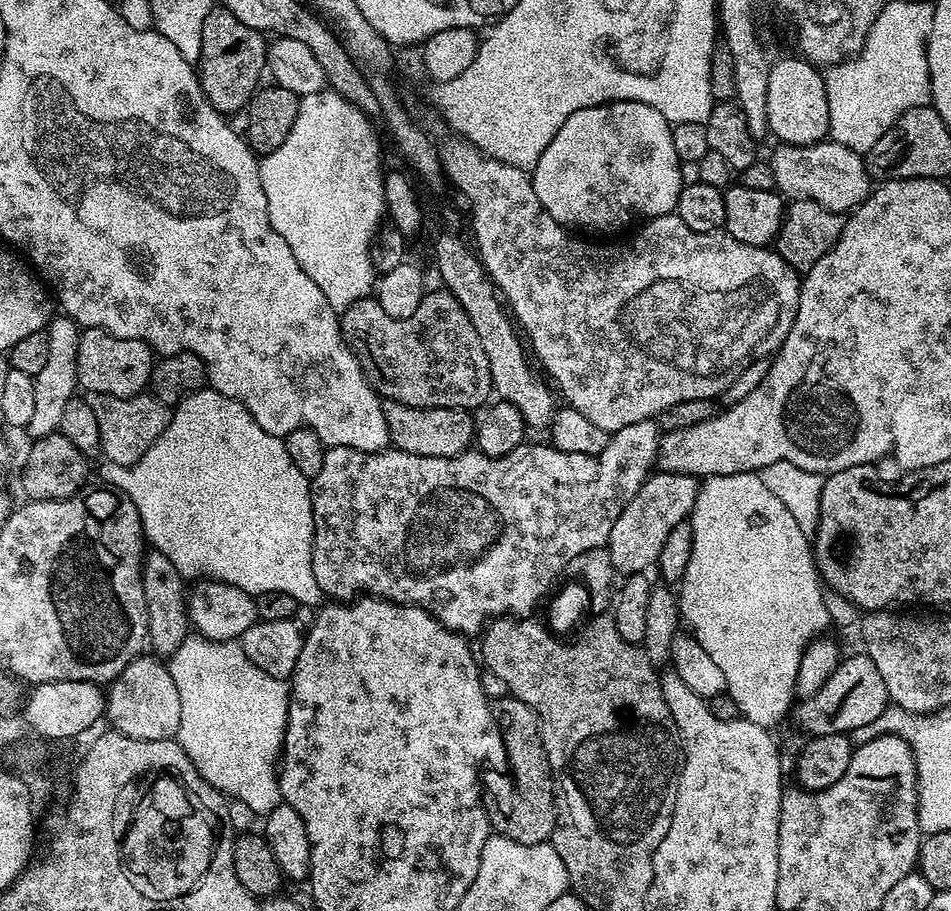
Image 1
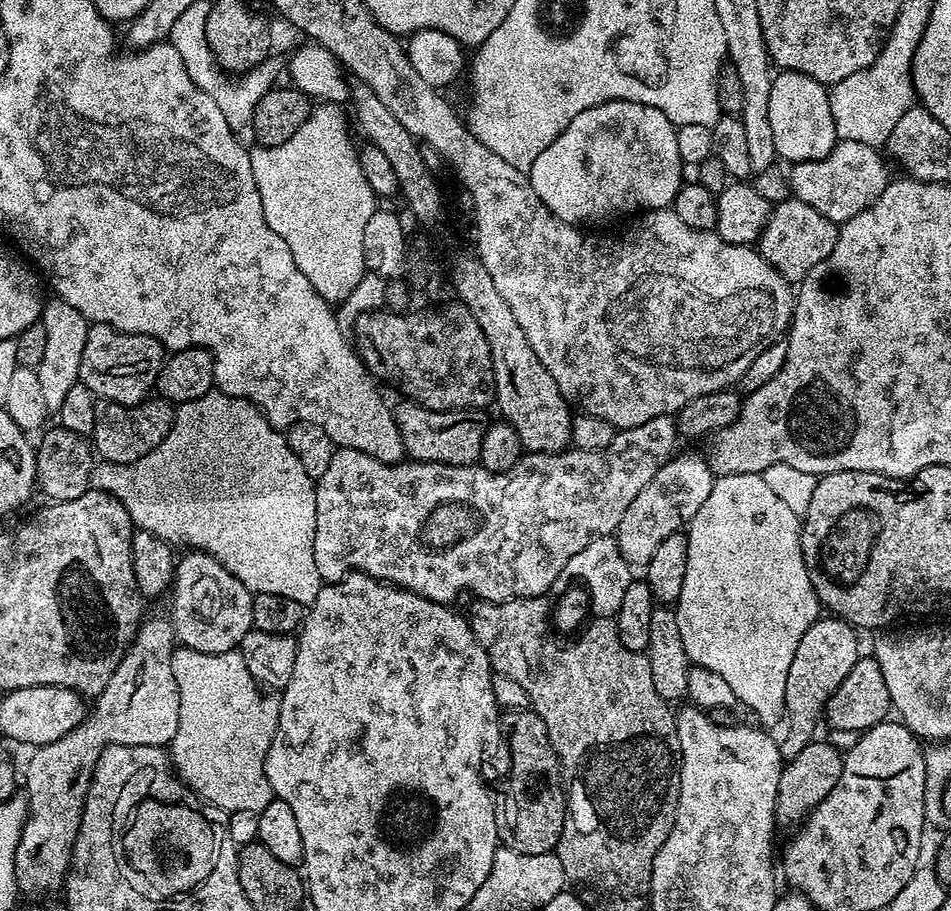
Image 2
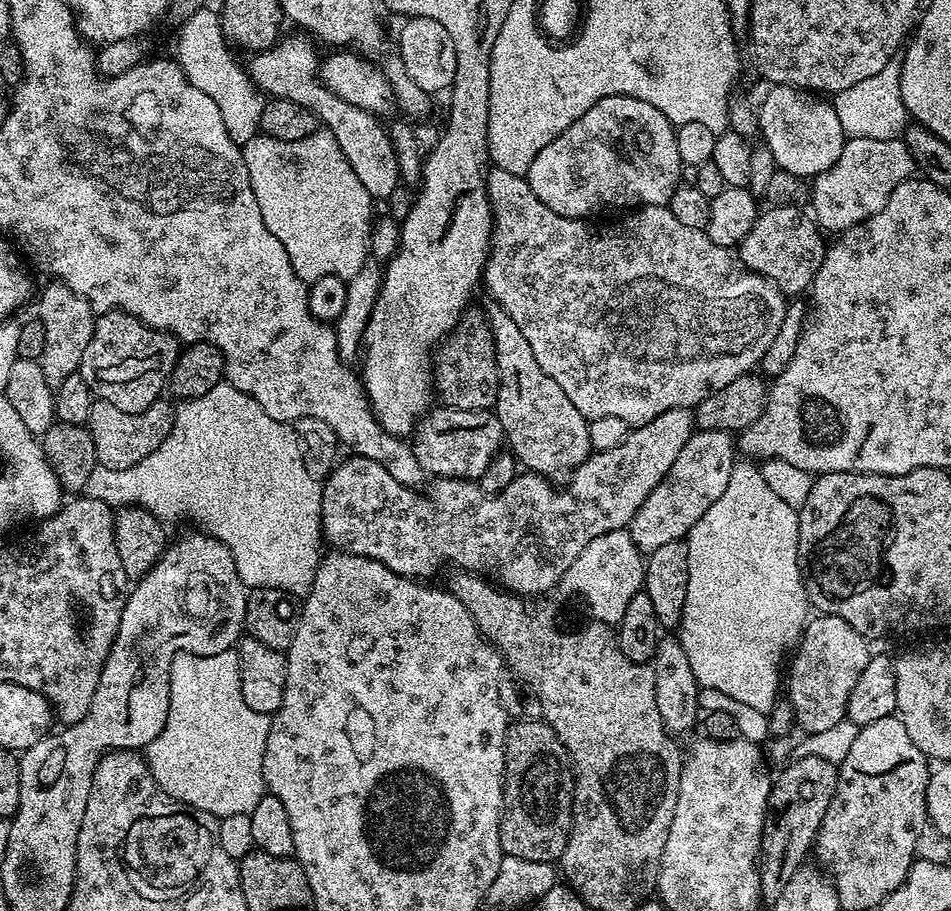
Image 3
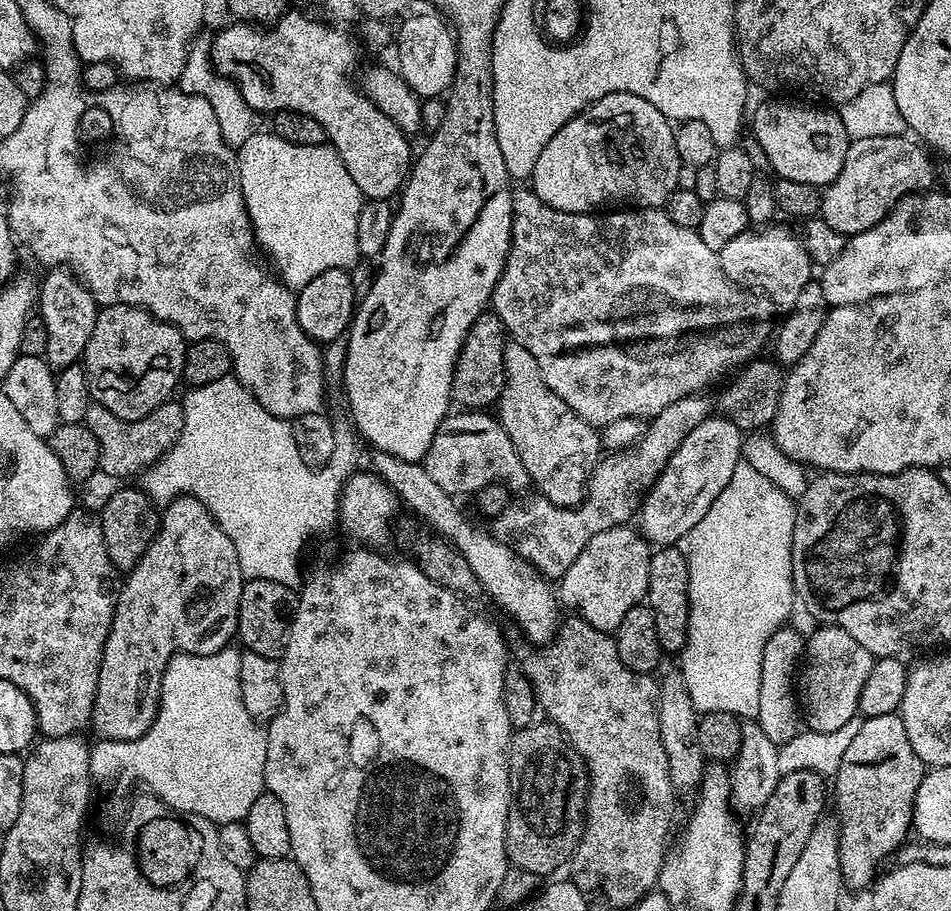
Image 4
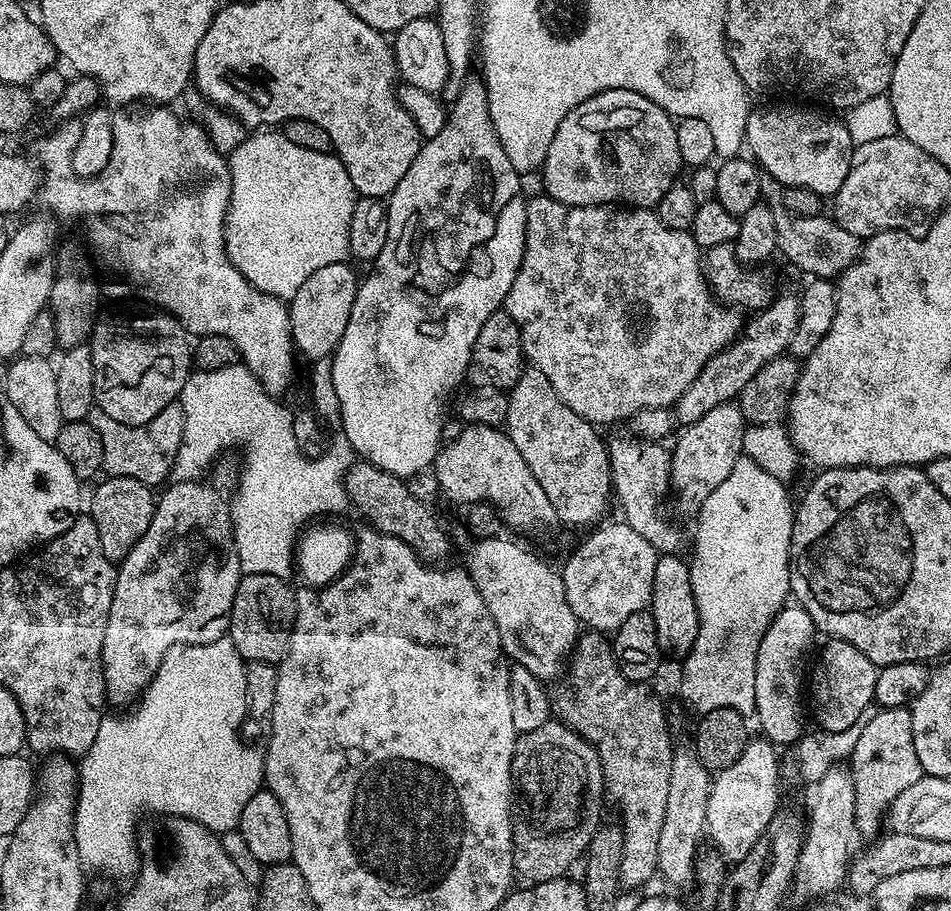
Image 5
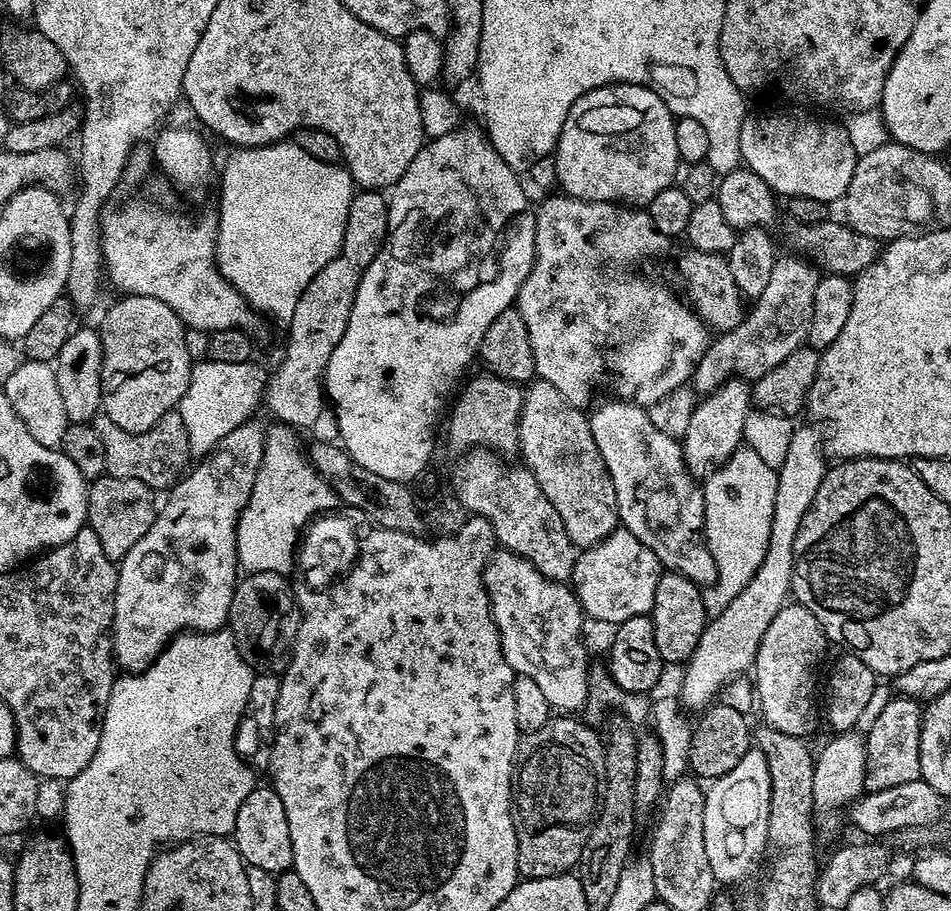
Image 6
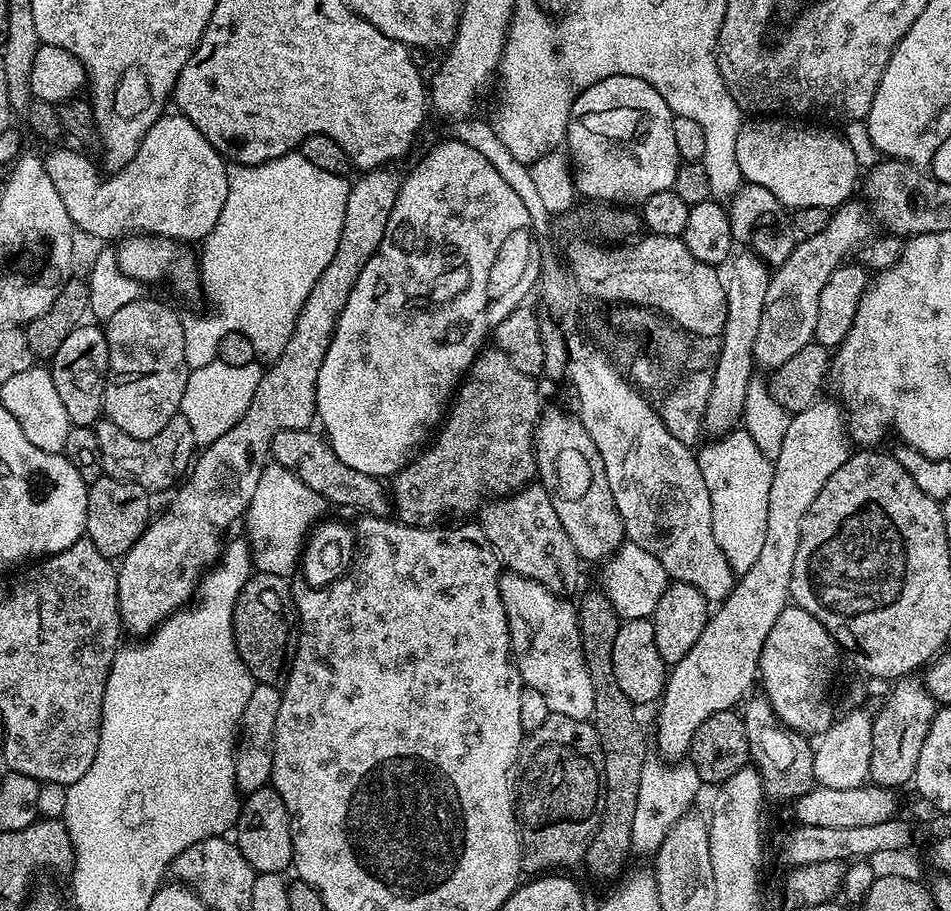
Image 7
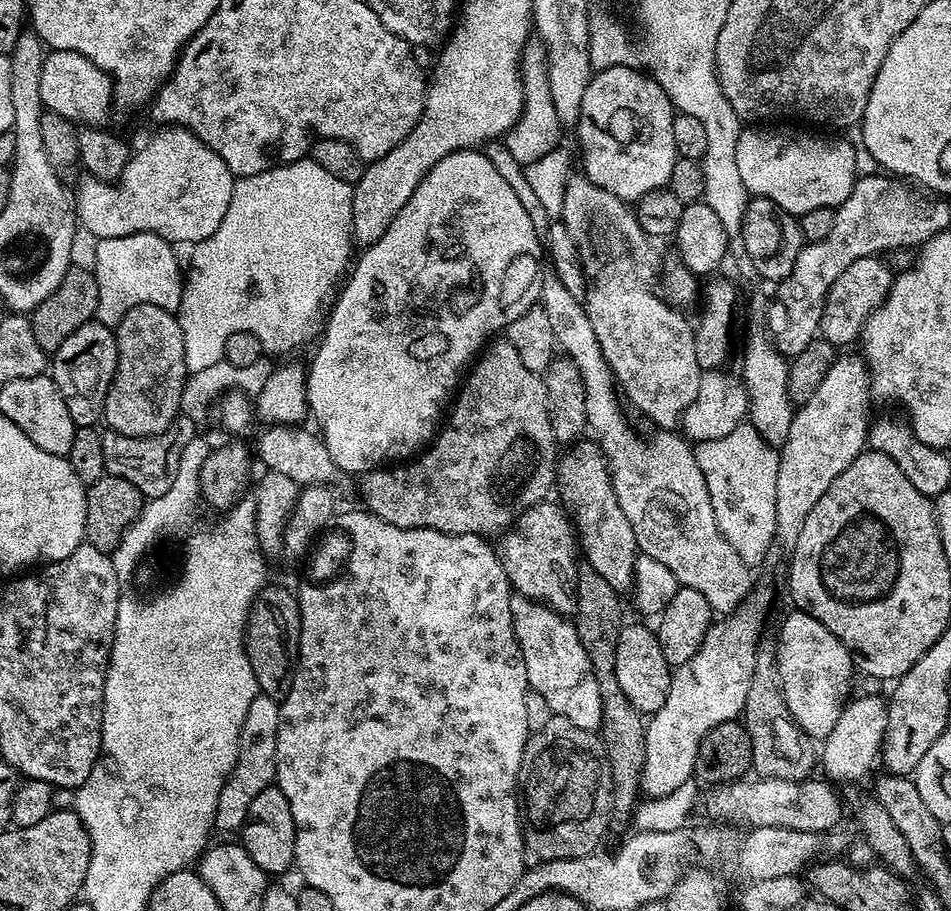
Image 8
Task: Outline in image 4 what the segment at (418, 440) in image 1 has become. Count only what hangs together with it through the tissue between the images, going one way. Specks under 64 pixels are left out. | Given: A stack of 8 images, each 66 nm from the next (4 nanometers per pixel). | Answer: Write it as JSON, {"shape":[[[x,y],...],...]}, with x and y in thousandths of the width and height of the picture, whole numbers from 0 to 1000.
{"shape":[[[509,450],[479,451],[467,458],[452,485],[452,494],[448,494],[444,506],[448,520],[476,547],[495,546],[512,531],[525,530],[535,541],[550,541],[557,531],[553,512],[549,512],[549,503],[545,503],[545,494],[540,494],[540,485],[536,485],[536,476],[532,476],[525,460],[512,457],[514,453]]]}

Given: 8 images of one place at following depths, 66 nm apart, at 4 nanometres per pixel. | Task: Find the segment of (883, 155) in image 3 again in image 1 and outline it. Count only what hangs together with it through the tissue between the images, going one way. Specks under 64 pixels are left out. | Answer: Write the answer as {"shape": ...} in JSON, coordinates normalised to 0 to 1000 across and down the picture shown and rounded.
{"shape":[[[863,156],[852,160],[820,158],[810,172],[815,210],[830,221],[855,220],[869,231],[895,234],[915,210],[915,194],[910,172],[903,167],[878,156]]]}

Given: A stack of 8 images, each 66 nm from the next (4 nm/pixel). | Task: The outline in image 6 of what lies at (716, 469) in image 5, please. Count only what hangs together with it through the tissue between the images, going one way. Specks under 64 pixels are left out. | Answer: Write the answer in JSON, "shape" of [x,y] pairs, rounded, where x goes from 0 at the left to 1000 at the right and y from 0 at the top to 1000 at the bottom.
{"shape":[[[778,415],[762,417],[759,424],[743,431],[733,442],[726,454],[726,468],[721,468],[717,484],[720,510],[732,525],[743,524],[744,519],[762,509],[774,492],[779,491],[790,443],[788,423]]]}

